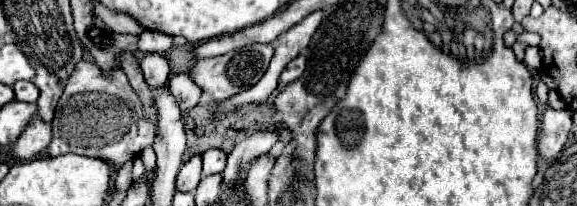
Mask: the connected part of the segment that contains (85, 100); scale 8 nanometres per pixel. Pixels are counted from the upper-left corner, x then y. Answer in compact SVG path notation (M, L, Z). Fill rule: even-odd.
M89 60L77 62L71 76L67 78L67 84L63 88L63 96L59 98L51 126L53 126L53 140L47 148L49 156L73 152L81 156L107 160L109 164L115 166L115 170L119 170L133 154L139 154L145 146L153 144L153 138L155 138L155 126L145 118L141 100L137 98L135 90L129 86L125 72L121 68L115 68L111 72L101 72L95 66L95 62L89 62Z

